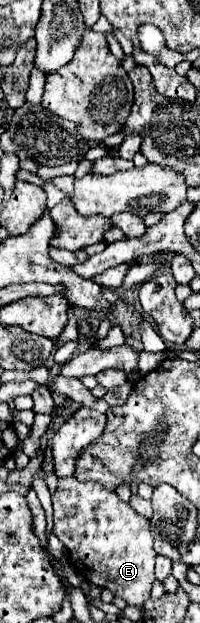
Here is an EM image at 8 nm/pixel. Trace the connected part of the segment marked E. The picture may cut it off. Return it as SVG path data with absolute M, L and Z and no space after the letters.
M75 477L59 479L51 501L55 511L53 533L65 545L77 573L85 581L101 589L109 589L127 605L143 607L155 581L153 567L157 557L149 521L137 515L127 503L123 503L117 493L111 493L93 481L79 483Z

